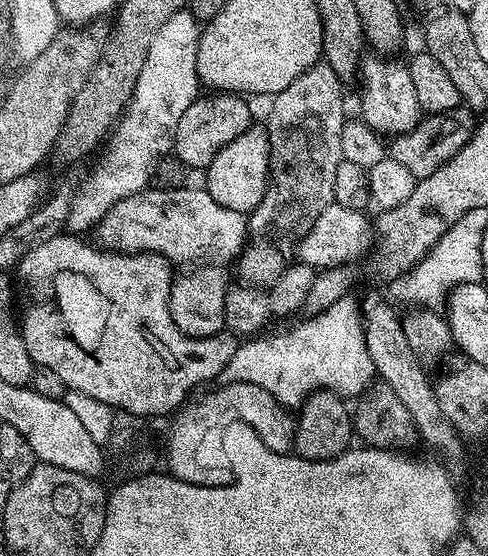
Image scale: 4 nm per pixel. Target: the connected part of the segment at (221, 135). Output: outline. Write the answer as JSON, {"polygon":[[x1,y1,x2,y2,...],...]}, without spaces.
{"polygon":[[201,94,191,106,184,111,179,124,172,133,171,152,174,152,189,168,204,170,210,162,227,146,227,142,235,142,243,130,254,123,255,116,249,109,250,101,241,94]]}

